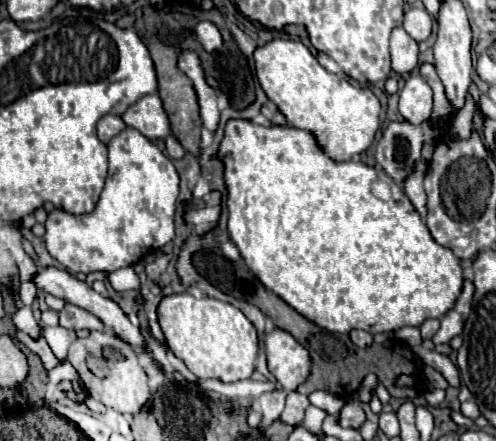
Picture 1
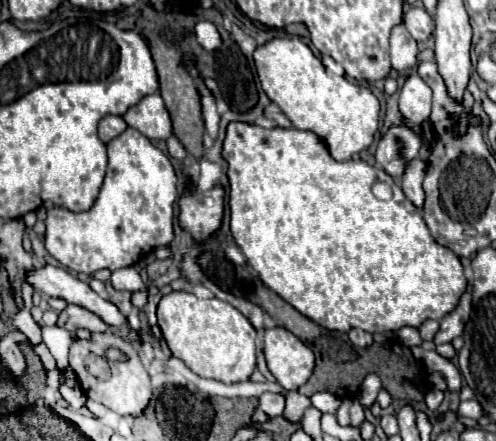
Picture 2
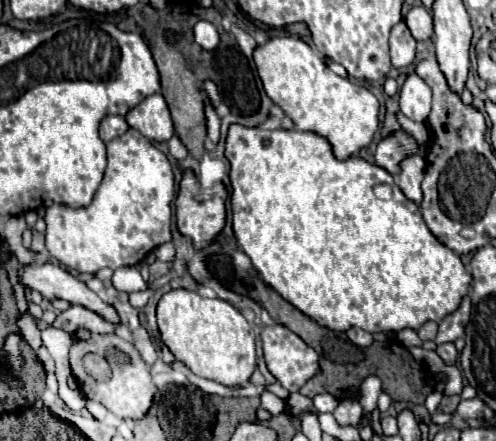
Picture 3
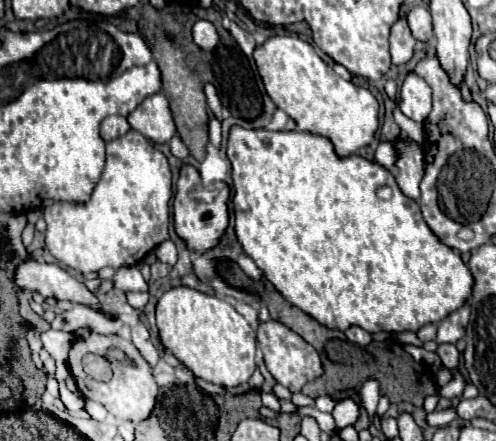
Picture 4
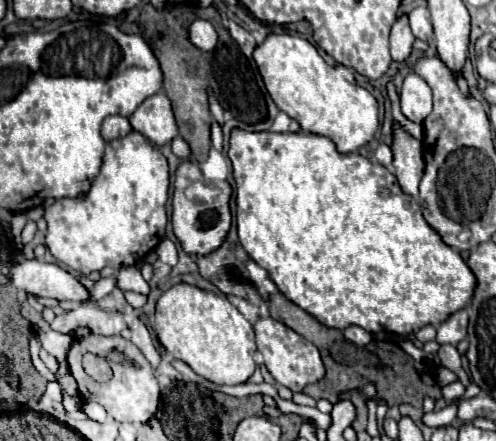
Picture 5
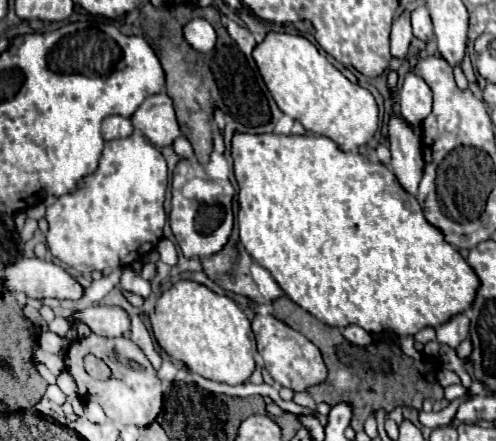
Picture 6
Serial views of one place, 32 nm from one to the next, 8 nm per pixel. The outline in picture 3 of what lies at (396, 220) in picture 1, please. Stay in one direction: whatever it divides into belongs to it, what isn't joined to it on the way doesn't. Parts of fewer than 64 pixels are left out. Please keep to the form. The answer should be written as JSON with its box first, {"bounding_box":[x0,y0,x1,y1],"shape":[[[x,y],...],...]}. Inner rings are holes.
{"bounding_box":[224,124,472,334],"shape":[[[240,124],[230,126],[224,154],[232,162],[230,180],[232,180],[234,236],[238,240],[240,248],[250,256],[250,260],[252,260],[254,268],[258,270],[258,274],[262,276],[262,280],[268,286],[272,286],[284,300],[288,300],[300,312],[320,312],[320,316],[316,316],[316,320],[320,320],[320,326],[326,326],[330,330],[340,330],[340,332],[346,332],[350,326],[356,326],[370,334],[398,332],[404,328],[418,330],[426,320],[440,322],[446,314],[454,312],[460,306],[462,298],[470,292],[472,276],[466,272],[460,256],[456,252],[452,252],[448,246],[440,244],[436,240],[436,236],[432,236],[430,228],[424,224],[420,208],[402,194],[402,190],[394,184],[392,174],[386,172],[384,168],[374,166],[360,156],[352,156],[348,160],[336,160],[328,140],[314,132],[264,130],[264,128],[246,128]]]}

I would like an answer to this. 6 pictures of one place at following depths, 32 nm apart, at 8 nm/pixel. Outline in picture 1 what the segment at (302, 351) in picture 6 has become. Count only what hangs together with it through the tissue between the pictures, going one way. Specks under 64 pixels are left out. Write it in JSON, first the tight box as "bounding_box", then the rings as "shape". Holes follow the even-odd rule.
{"bounding_box":[264,328,310,390],"shape":[[[274,328],[264,338],[268,370],[284,390],[296,390],[310,376],[310,352],[290,334]]]}

